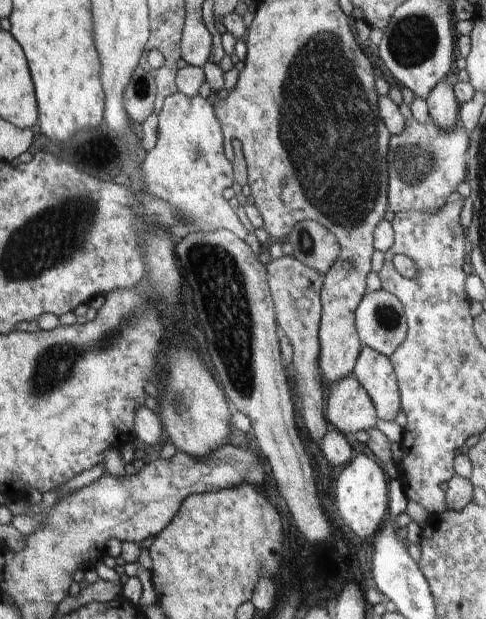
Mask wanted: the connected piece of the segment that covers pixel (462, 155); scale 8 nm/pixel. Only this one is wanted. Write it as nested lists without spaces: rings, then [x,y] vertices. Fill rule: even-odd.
[[[415,118],[406,119],[399,135],[391,135],[387,150],[388,210],[393,213],[420,211],[437,213],[461,181],[466,181],[466,153],[469,134],[457,118],[455,129],[445,131],[433,122],[419,123]]]

